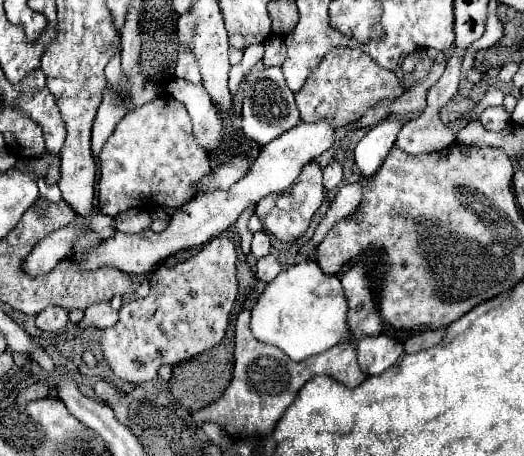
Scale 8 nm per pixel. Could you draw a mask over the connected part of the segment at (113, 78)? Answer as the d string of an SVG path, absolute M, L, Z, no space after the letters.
M115 54L115 56L107 62L107 66L105 66L105 76L107 76L107 82L109 82L109 84L115 84L115 86L125 88L125 86L127 86L127 78L123 76L119 64L121 64L121 54Z

